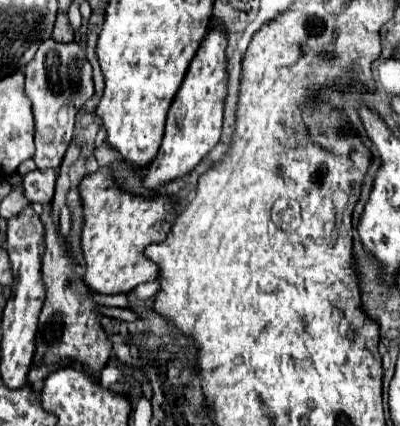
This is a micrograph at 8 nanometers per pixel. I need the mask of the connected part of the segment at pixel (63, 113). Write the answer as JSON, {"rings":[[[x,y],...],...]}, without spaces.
{"rings":[[[47,39],[41,43],[37,55],[25,67],[25,95],[33,103],[33,117],[35,117],[35,155],[33,161],[37,169],[59,169],[71,137],[73,137],[73,123],[79,107],[93,95],[93,79],[91,79],[91,65],[85,57],[85,51],[73,43],[55,43]]]}

